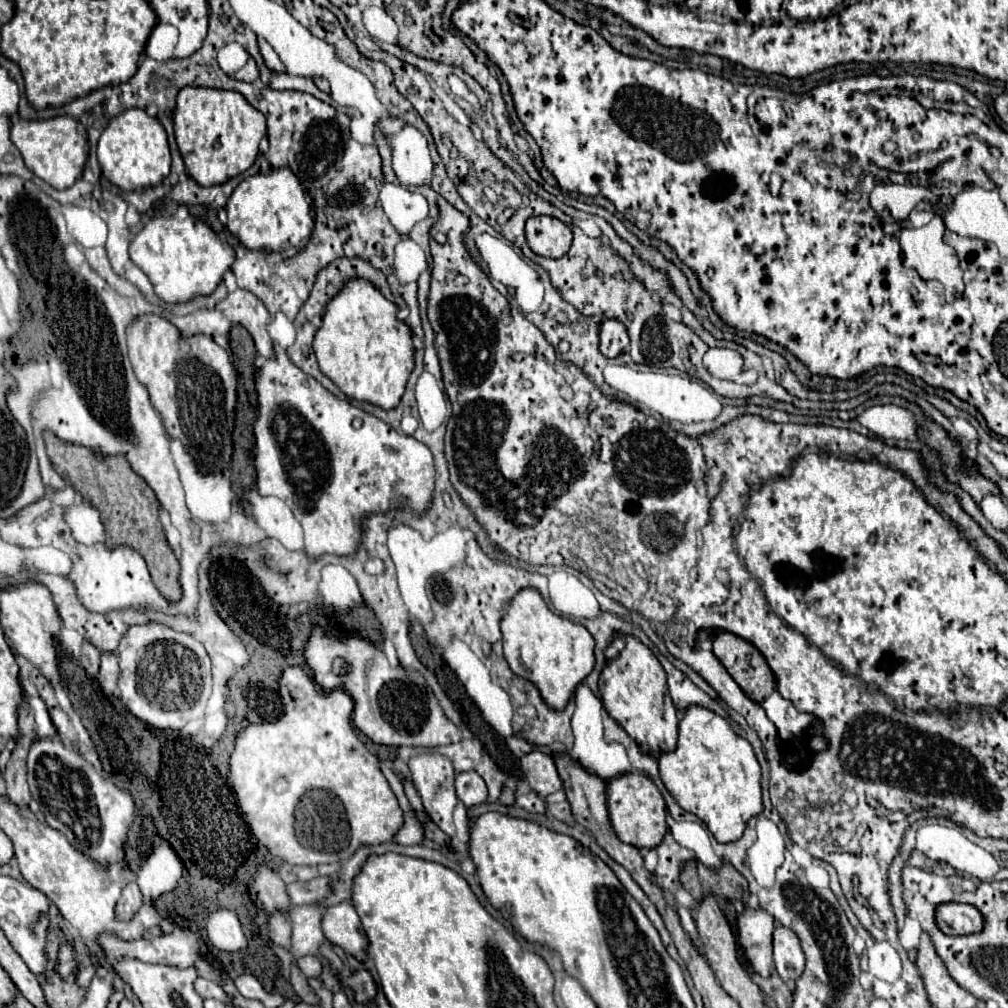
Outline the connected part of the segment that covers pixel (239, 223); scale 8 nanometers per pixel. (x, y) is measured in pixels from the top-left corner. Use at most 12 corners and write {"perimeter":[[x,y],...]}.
{"perimeter":[[287,166],[245,178],[227,230],[249,250],[293,254],[313,220]]}

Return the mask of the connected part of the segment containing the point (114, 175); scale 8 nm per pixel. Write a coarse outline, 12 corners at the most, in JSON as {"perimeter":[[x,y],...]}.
{"perimeter":[[141,108],[99,138],[103,176],[123,192],[169,176],[167,134]]}

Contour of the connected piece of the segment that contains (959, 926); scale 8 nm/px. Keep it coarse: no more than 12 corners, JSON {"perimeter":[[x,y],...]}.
{"perimeter":[[939,904],[935,922],[943,934],[961,936],[983,928],[975,906]]}

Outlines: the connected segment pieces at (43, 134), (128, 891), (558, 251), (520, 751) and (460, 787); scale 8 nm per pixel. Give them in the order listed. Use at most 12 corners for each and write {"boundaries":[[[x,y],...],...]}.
{"boundaries":[[[71,116],[19,120],[11,142],[57,190],[75,184],[87,140]],[[135,882],[123,888],[119,900],[119,918],[131,918],[143,904]],[[529,218],[529,248],[561,258],[571,230],[557,218]],[[519,736],[507,738],[507,748],[515,758],[533,750],[527,740]],[[477,772],[455,778],[457,798],[467,806],[487,800],[487,786]]]}

